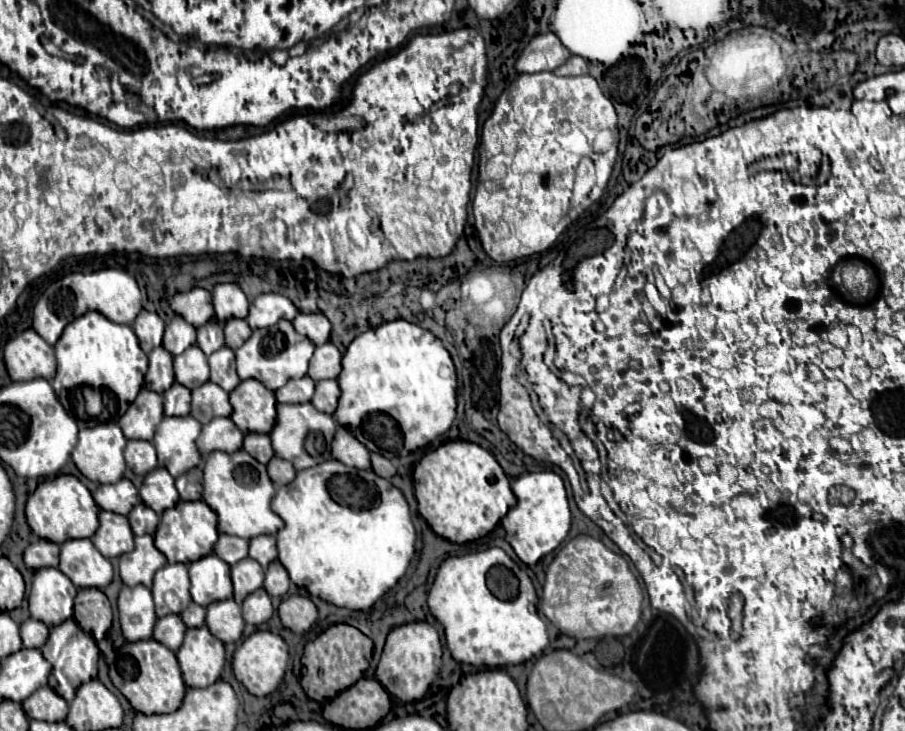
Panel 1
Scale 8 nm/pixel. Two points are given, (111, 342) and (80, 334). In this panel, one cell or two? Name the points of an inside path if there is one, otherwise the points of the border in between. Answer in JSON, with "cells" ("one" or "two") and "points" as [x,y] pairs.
{"cells":"one","points":[[86,333]]}

